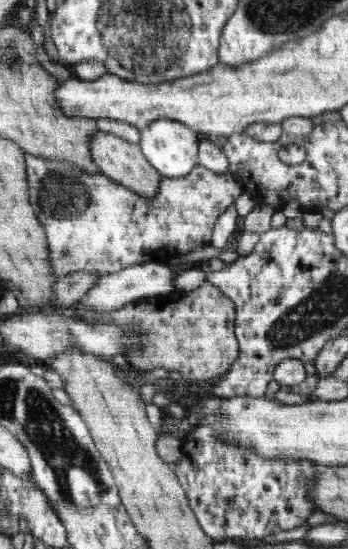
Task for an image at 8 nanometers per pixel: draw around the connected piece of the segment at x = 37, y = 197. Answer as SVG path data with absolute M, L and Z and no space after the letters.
M22 150L30 186L30 205L42 223L51 248L51 267L58 277L85 271L107 275L144 263L164 262L176 255L186 254L211 244L217 218L235 203L243 190L232 174L215 173L201 165L195 166L187 176L161 177L154 201L145 201L139 193L120 185L101 173L85 173L67 165L67 161L49 161Z

